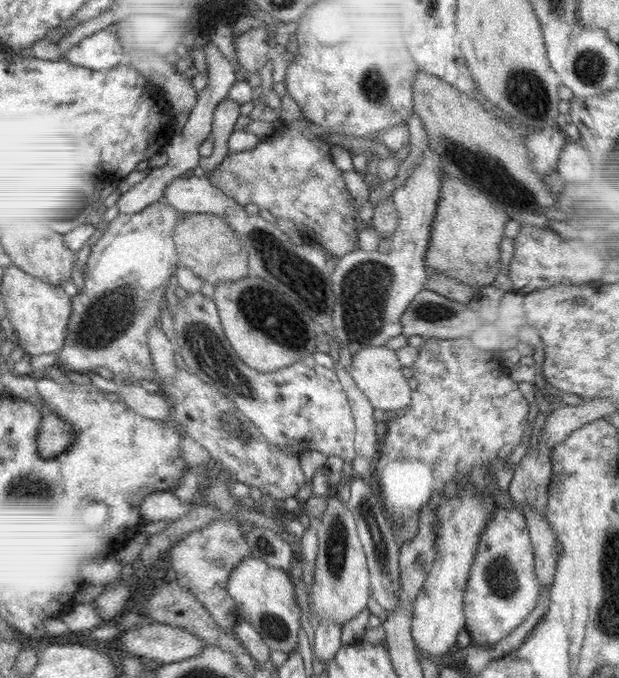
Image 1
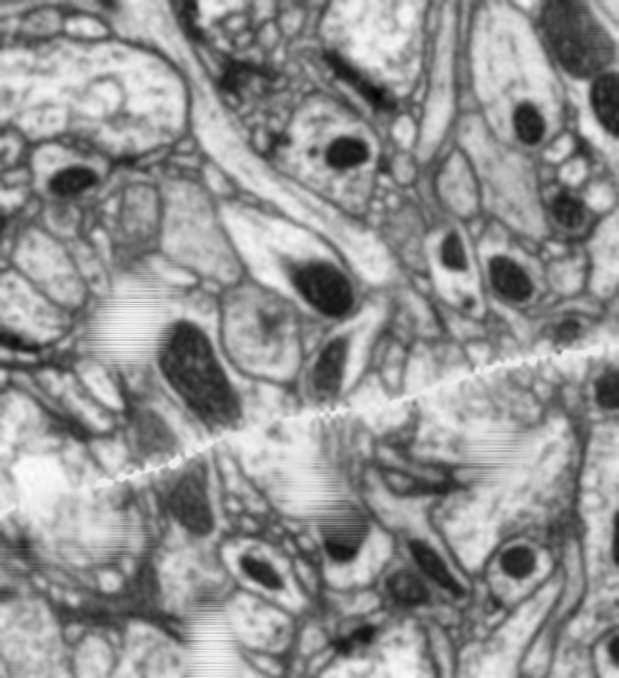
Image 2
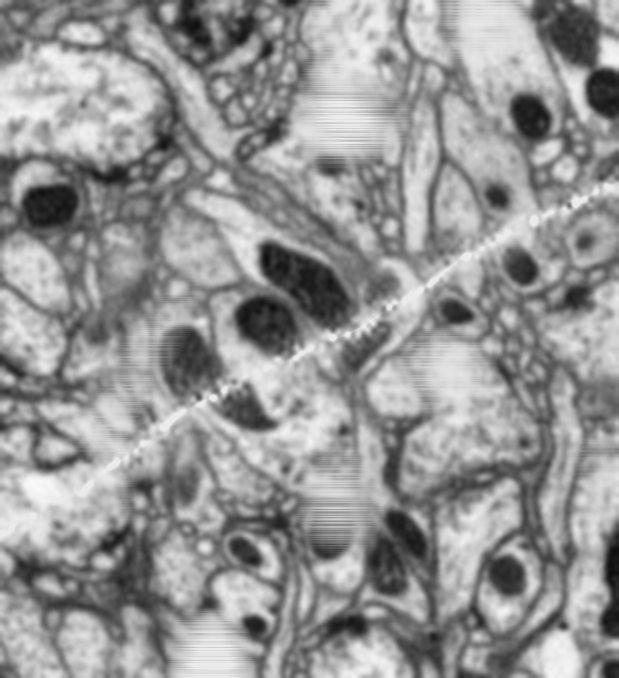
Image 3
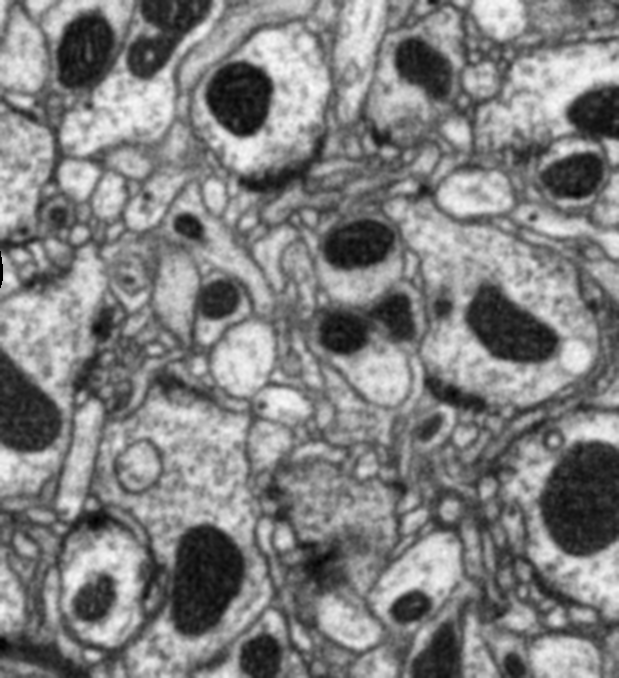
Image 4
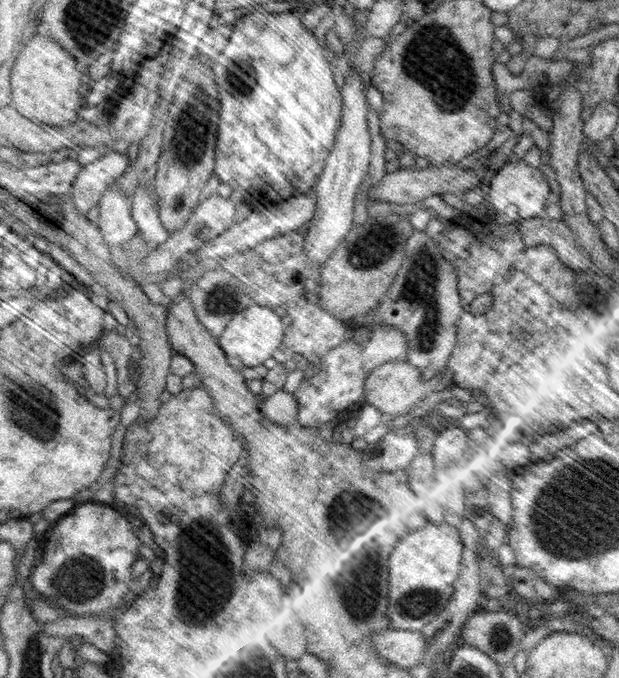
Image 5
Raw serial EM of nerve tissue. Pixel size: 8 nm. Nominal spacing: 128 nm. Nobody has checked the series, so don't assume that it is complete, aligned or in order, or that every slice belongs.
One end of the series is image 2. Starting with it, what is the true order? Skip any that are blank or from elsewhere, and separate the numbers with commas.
2, 3, 1, 4, 5

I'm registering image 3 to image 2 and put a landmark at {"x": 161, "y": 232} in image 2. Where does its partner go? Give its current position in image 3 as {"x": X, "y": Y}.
{"x": 153, "y": 239}

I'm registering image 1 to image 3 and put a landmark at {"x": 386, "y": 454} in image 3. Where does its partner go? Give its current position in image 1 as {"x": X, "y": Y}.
{"x": 381, "y": 448}

